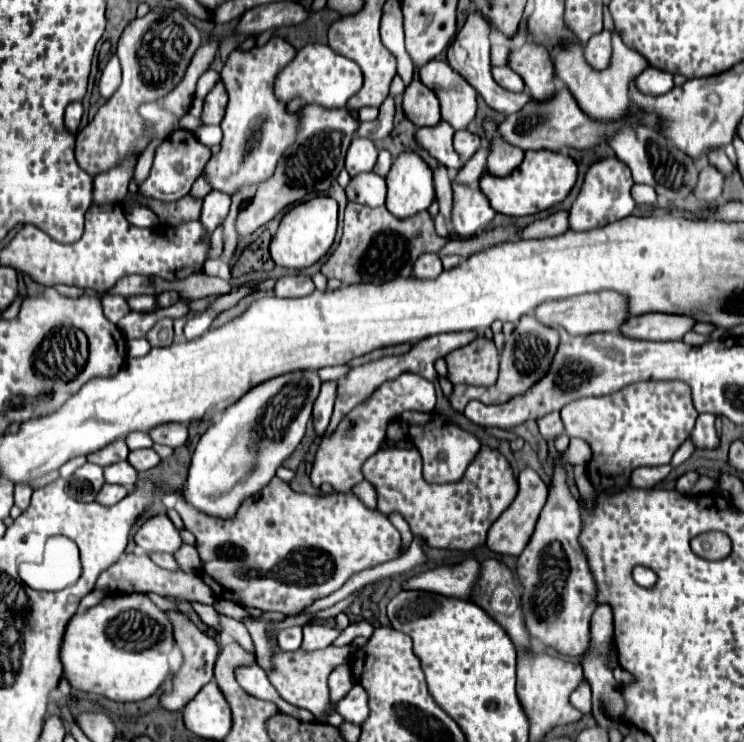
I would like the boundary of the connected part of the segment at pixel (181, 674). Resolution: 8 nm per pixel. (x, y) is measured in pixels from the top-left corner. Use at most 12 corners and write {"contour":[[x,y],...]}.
{"contour":[[168,610],[184,662],[172,690],[168,712],[182,710],[212,680],[220,646],[186,616]]}

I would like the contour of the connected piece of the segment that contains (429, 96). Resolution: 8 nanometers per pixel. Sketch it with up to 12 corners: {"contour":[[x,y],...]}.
{"contour":[[416,76],[402,108],[414,126],[436,126],[440,102]]}

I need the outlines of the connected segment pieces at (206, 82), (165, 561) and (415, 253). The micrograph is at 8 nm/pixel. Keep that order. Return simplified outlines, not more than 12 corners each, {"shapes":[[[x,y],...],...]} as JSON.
{"shapes":[[[208,70],[200,76],[196,86],[196,98],[204,96],[220,80],[216,70]],[[148,554],[162,568],[178,568],[172,554]],[[348,202],[322,266],[344,284],[410,276],[448,238],[428,210],[410,218]]]}

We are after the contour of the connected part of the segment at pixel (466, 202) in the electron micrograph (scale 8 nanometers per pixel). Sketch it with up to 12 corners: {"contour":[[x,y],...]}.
{"contour":[[452,182],[460,238],[490,226],[496,212],[480,188]]}

